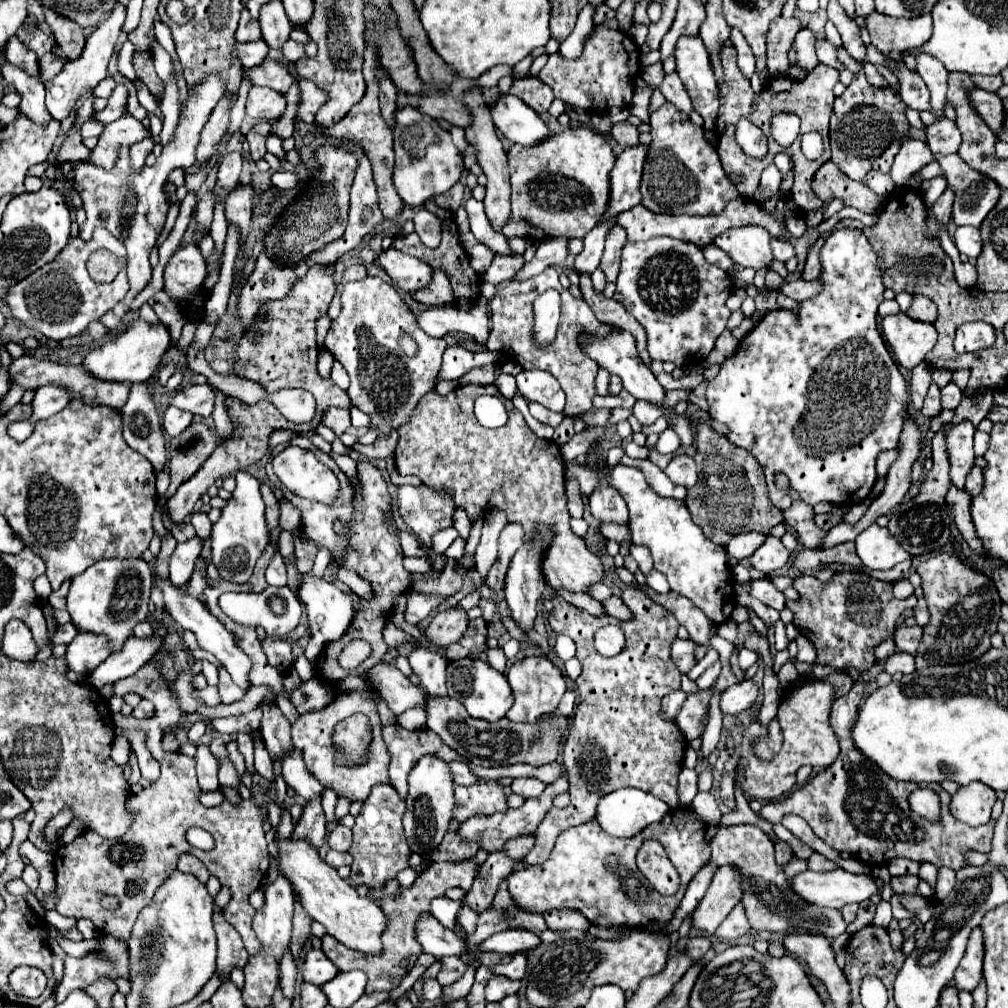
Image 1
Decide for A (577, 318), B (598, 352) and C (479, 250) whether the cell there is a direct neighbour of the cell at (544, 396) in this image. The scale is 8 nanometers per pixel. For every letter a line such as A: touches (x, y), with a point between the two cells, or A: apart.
A: touches (557, 382)
B: apart
C: apart

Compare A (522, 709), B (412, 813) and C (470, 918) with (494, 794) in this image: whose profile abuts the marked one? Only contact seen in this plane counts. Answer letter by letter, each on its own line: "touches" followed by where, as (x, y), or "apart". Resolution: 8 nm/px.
A: apart
B: touches (454, 803)
C: apart

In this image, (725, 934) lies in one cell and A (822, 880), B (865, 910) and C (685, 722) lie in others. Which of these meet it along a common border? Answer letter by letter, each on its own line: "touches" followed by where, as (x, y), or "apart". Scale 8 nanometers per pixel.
A: apart
B: apart
C: apart

